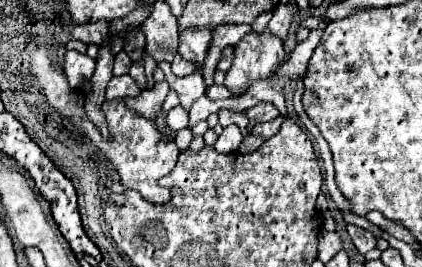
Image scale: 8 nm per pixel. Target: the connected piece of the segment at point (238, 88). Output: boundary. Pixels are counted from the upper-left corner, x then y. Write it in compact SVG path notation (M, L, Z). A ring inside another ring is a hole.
M270 29L264 33L248 33L234 45L232 67L226 71L224 85L234 93L244 93L250 83L264 81L278 69L286 59L282 41L272 35Z

